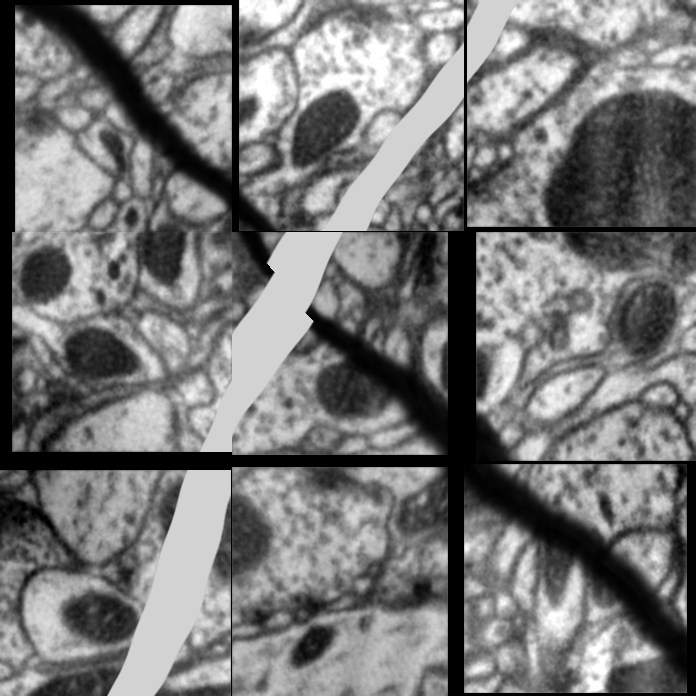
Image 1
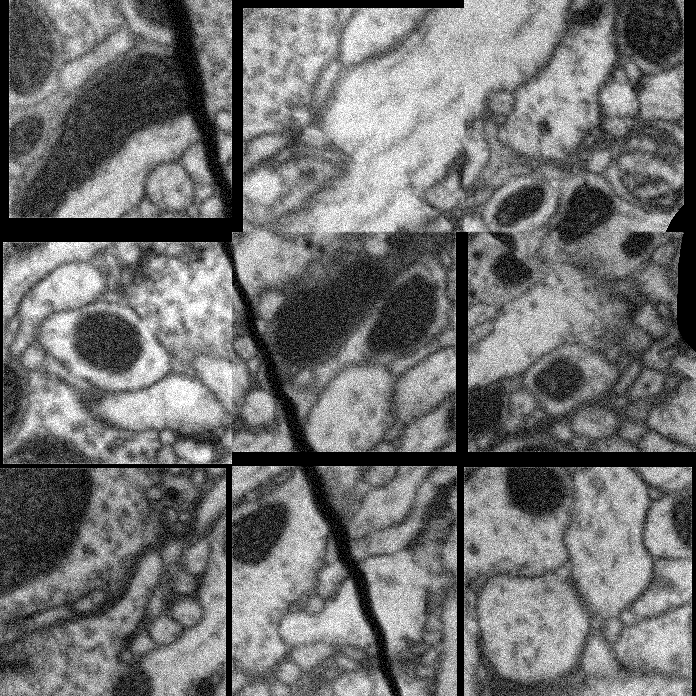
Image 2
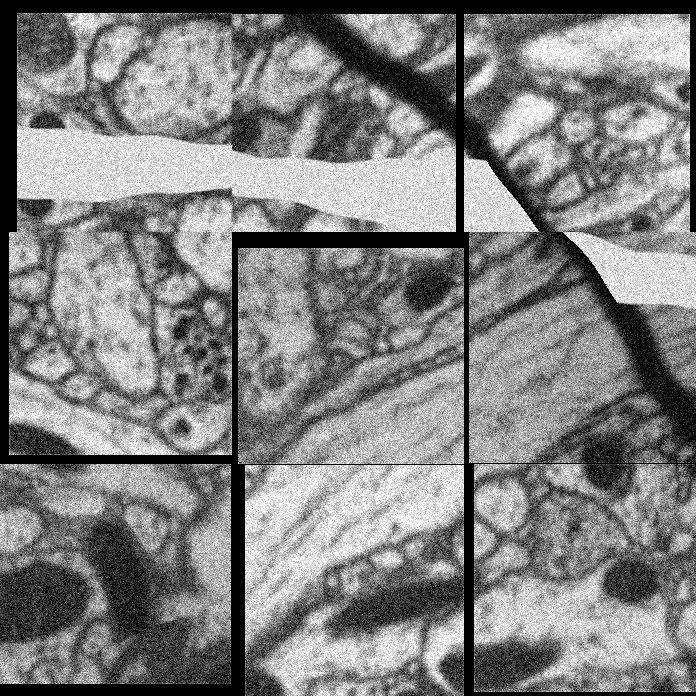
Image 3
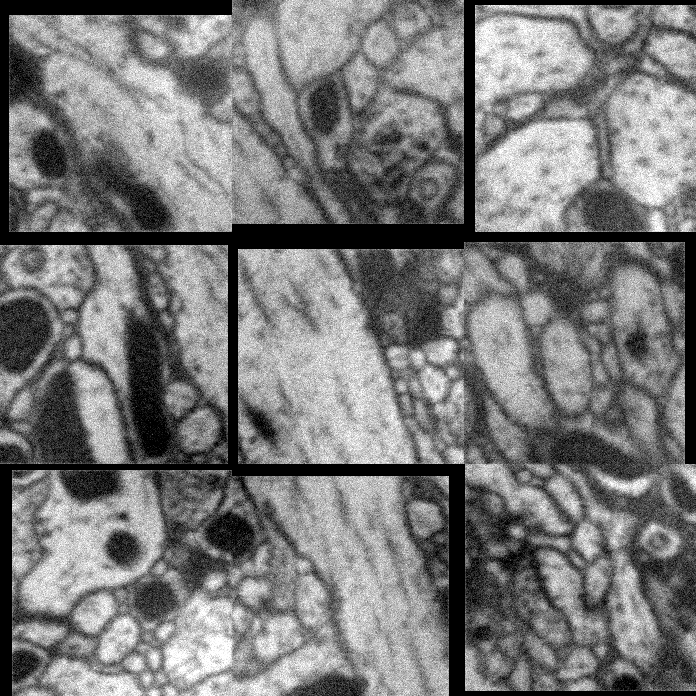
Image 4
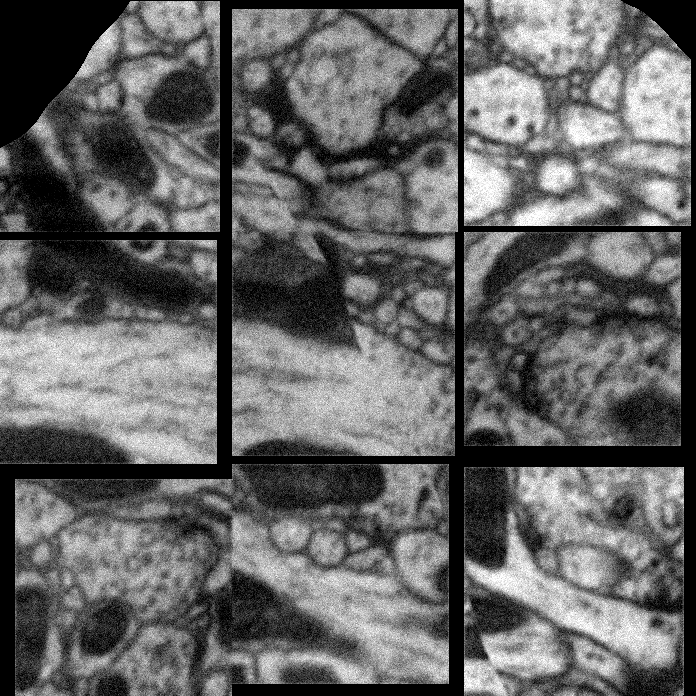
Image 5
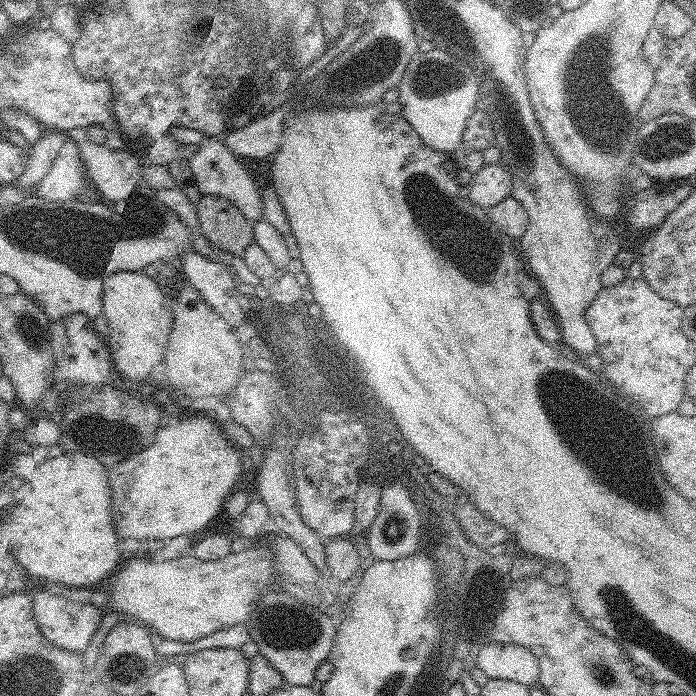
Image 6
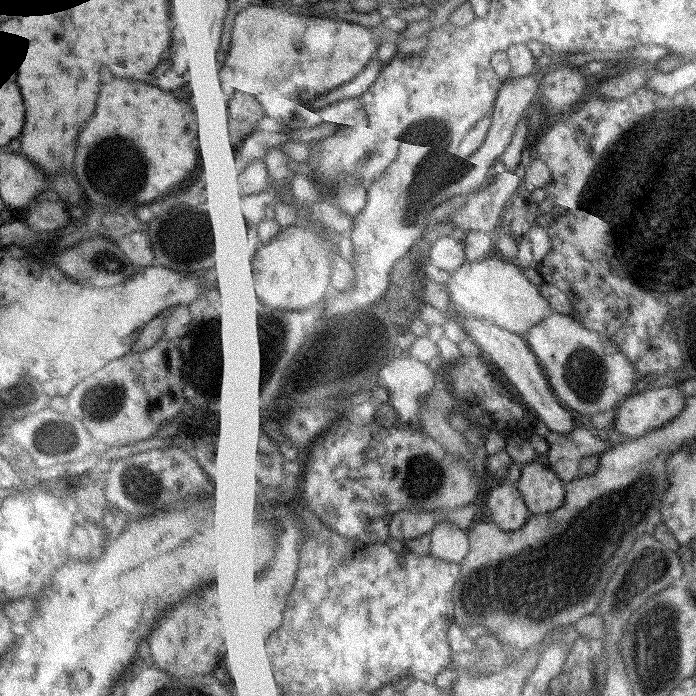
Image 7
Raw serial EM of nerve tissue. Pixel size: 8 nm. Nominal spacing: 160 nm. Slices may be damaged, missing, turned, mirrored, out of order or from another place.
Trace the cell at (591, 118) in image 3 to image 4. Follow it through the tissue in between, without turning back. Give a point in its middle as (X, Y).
(586, 540)

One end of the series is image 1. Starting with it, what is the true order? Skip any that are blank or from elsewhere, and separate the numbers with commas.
1, 7, 2, 5, 6, 4, 3

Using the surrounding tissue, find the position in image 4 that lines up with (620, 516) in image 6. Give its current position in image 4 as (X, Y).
(112, 100)

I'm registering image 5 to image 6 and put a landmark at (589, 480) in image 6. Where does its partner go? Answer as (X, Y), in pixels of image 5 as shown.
(43, 417)

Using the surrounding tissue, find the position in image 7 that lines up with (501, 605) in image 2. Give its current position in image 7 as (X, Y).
(144, 48)

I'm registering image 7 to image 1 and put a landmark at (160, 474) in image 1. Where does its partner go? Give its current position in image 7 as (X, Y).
(276, 570)

